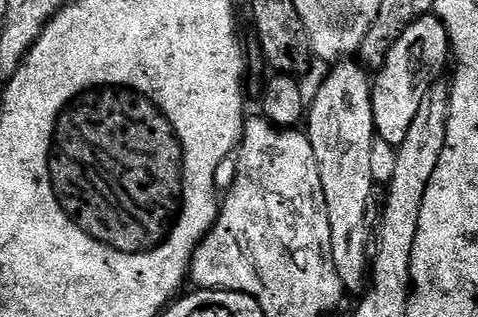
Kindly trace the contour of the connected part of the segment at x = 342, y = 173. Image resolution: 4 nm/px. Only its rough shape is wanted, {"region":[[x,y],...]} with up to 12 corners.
{"region":[[347,58],[308,107],[336,274],[368,280],[372,76]]}

